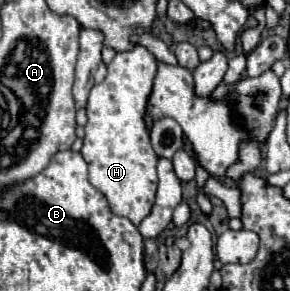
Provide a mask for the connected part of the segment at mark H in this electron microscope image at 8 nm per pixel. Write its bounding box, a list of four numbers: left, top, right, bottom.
[81,46,157,226]

